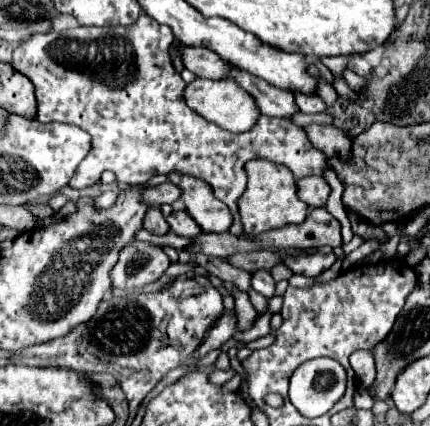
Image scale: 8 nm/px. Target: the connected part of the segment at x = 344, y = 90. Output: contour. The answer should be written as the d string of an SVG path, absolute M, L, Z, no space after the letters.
M334 77L333 87L336 90L337 94L344 98L349 98L351 101L358 98L358 95L349 88L343 78Z

